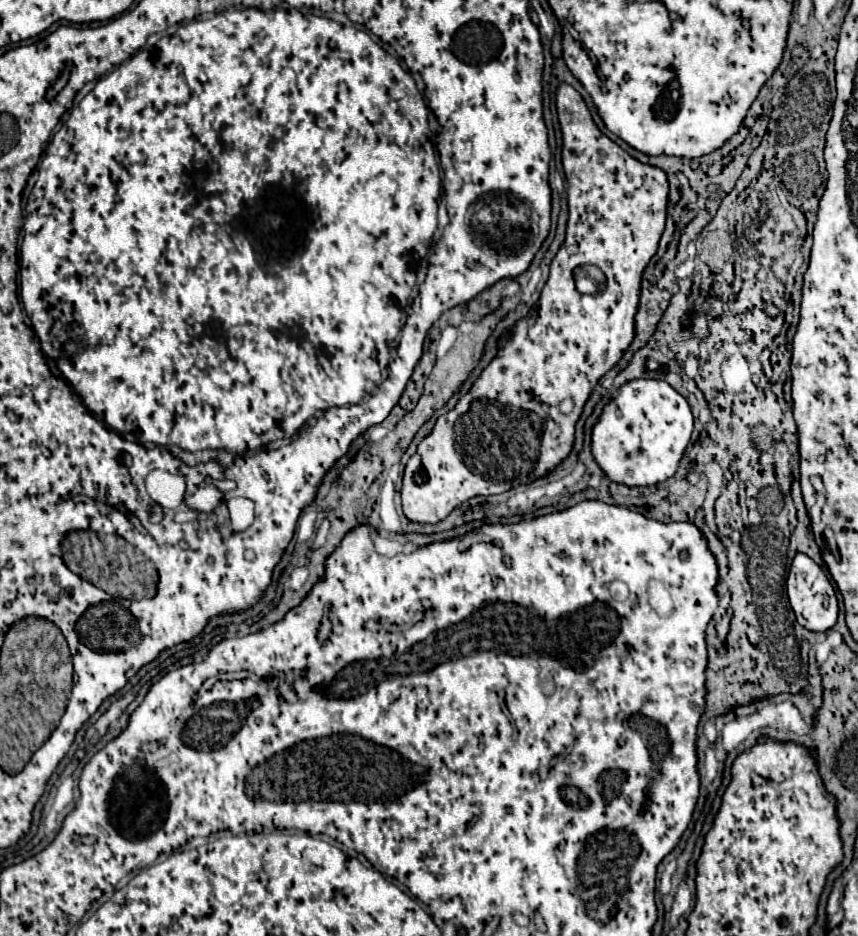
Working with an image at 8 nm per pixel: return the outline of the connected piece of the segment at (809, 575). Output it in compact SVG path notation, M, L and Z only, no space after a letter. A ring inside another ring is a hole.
M798 554L794 558L788 571L786 590L790 606L796 614L796 620L800 622L800 626L804 626L806 630L812 630L812 632L826 632L836 624L836 618L838 618L836 592L834 592L830 580L826 578L826 574L822 572L822 568L806 554Z

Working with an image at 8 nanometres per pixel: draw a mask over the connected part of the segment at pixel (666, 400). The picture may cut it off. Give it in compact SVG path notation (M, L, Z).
M630 380L606 404L600 422L592 430L592 454L606 476L626 486L650 486L668 480L690 442L692 412L684 396L680 396L664 380Z

